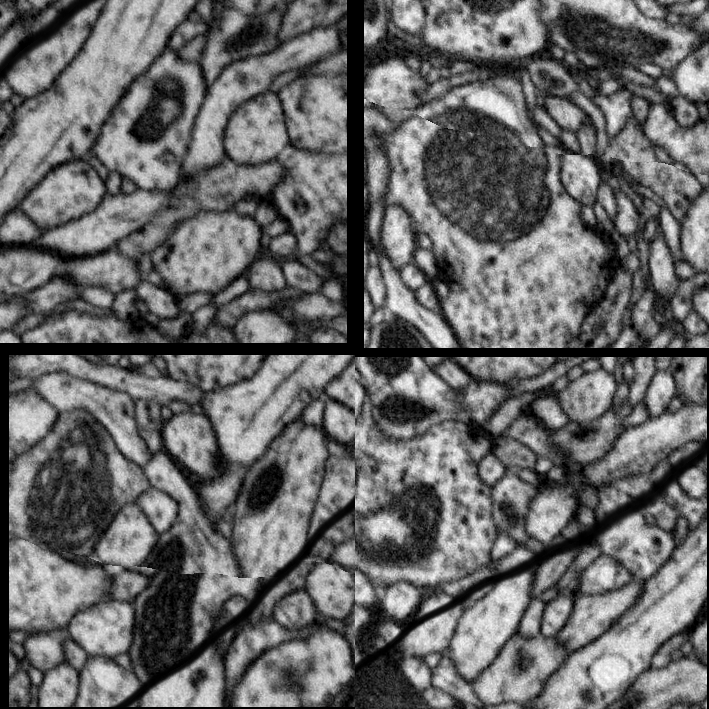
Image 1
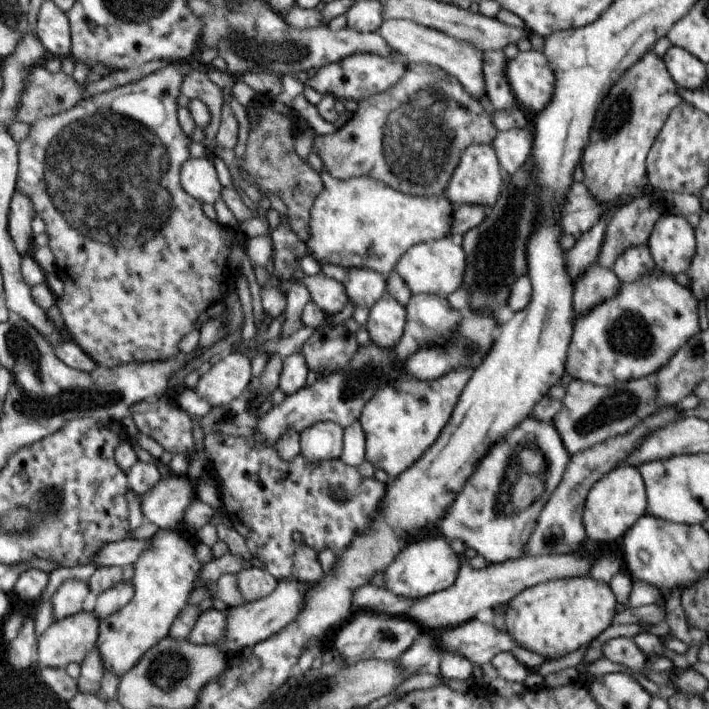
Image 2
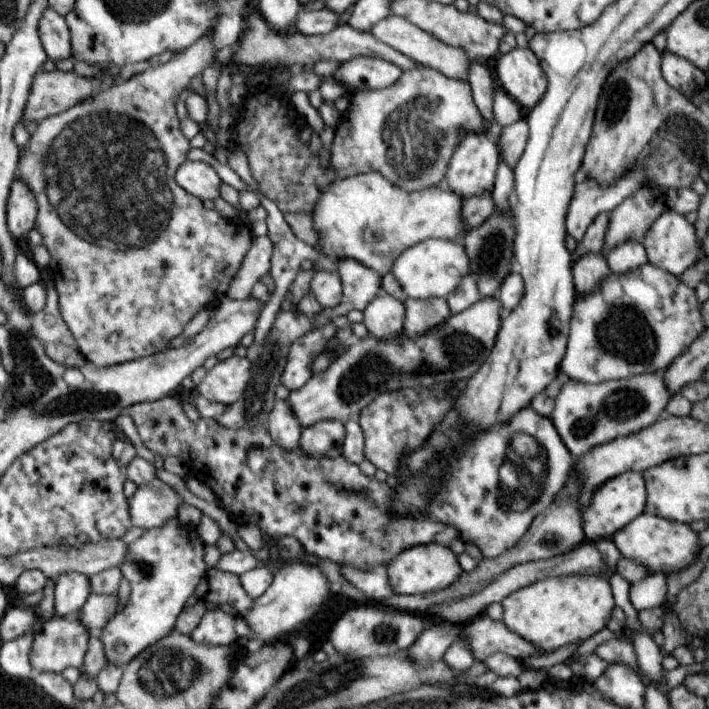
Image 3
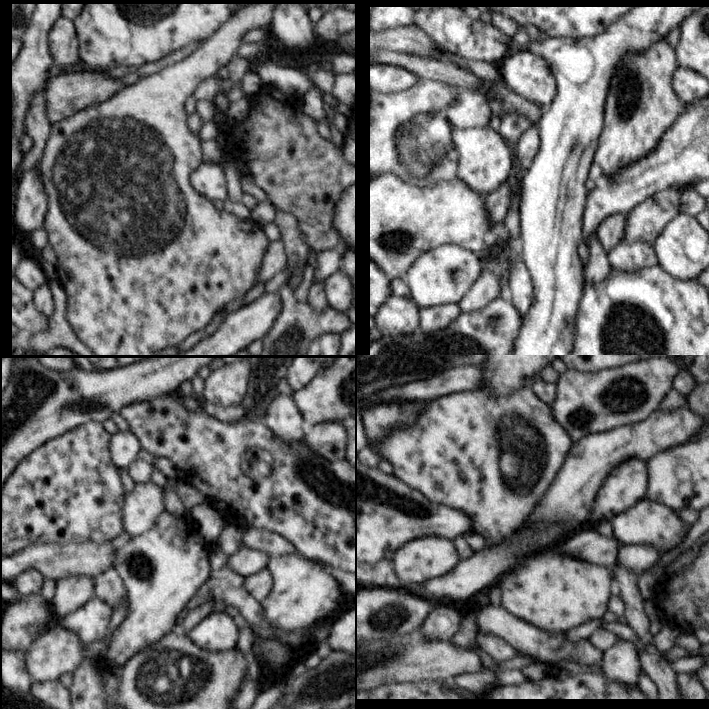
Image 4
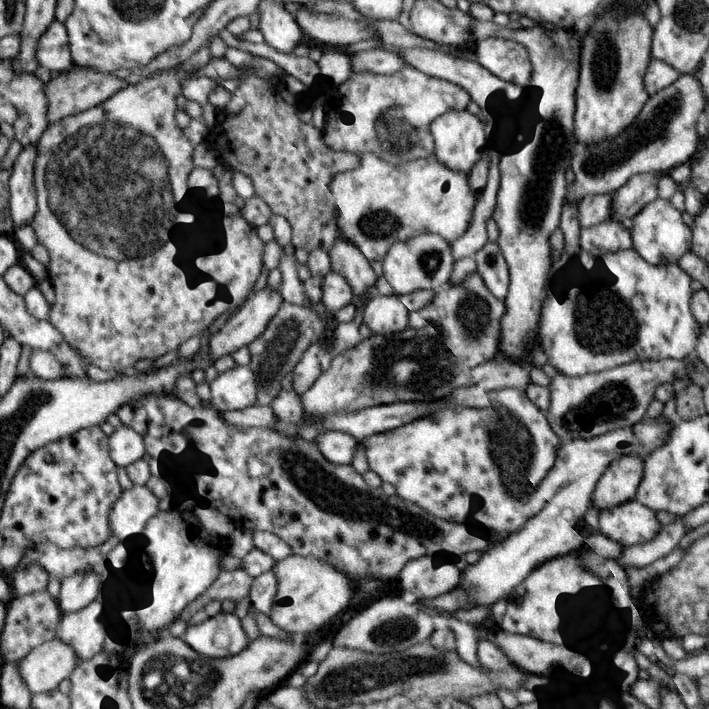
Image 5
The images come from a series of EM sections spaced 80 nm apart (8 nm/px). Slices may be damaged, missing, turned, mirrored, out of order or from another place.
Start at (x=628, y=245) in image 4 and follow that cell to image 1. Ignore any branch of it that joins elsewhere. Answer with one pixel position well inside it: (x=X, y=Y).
(x=297, y=613)

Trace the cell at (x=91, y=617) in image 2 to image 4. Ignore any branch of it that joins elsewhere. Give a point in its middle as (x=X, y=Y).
(x=57, y=651)

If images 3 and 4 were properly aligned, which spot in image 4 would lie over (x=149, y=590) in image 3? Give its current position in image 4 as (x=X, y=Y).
(x=150, y=593)

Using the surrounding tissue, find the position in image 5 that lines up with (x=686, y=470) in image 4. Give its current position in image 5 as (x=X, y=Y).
(x=679, y=474)

